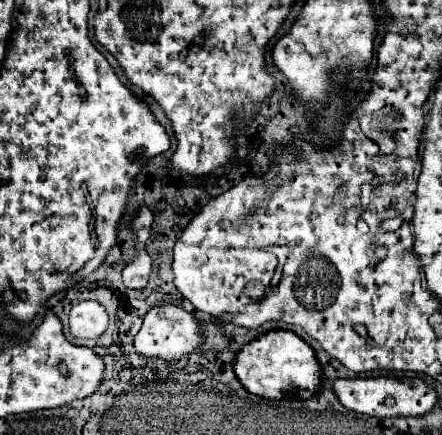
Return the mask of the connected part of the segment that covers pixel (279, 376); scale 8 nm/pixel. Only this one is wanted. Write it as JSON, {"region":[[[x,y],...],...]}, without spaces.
{"region":[[[272,329],[240,347],[234,361],[234,373],[248,393],[266,399],[282,399],[286,393],[310,397],[314,391],[318,391],[322,377],[320,365],[310,345],[304,343],[296,333],[284,329]]]}

